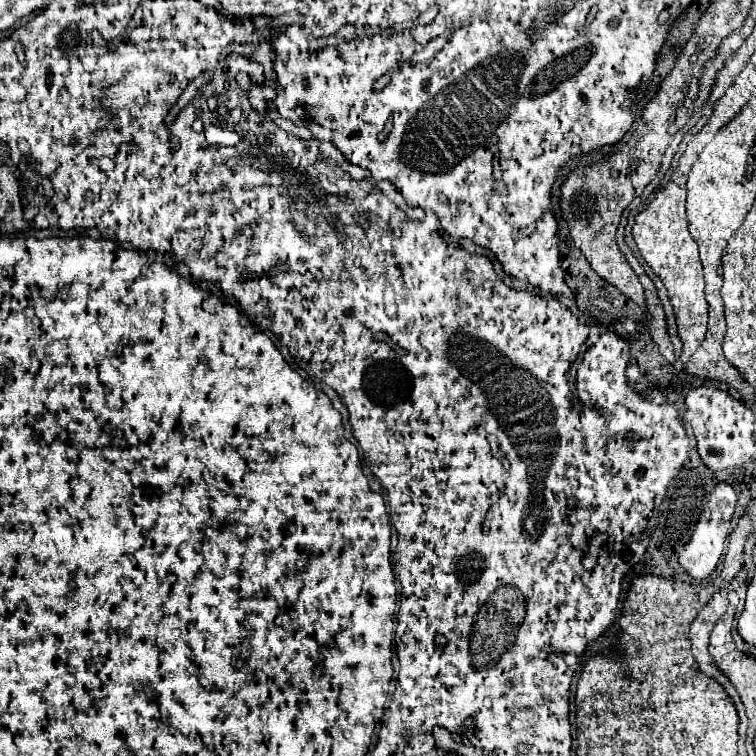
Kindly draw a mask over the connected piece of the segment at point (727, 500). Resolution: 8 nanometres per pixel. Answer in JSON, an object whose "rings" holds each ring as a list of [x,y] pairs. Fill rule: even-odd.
{"rings":[[[719,482],[719,484],[713,488],[711,498],[709,498],[709,502],[707,502],[707,506],[705,506],[701,518],[697,520],[695,530],[693,530],[689,542],[681,548],[679,558],[677,558],[679,564],[683,566],[683,570],[685,570],[691,578],[703,580],[703,578],[707,578],[707,576],[715,570],[715,566],[717,566],[717,562],[719,562],[719,558],[721,558],[721,554],[723,554],[725,538],[727,538],[727,534],[729,534],[729,530],[731,530],[729,520],[731,520],[733,510],[735,510],[735,500],[737,500],[737,496],[735,496],[733,486],[731,486],[729,482]]]}

